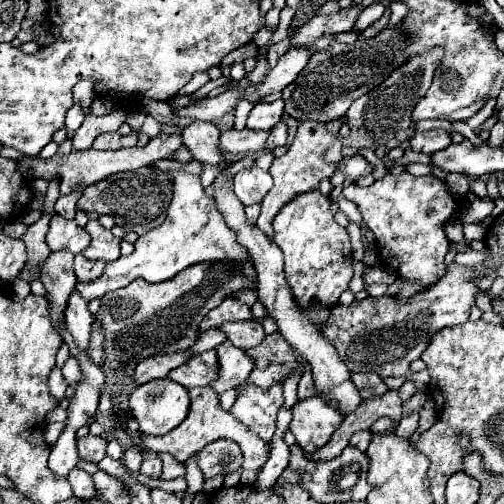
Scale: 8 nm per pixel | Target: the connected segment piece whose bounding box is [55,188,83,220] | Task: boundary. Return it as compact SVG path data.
M77 188L77 192L71 192L69 196L59 196L59 200L55 202L55 214L59 214L68 220L74 219L77 211L77 196L81 194L83 188Z

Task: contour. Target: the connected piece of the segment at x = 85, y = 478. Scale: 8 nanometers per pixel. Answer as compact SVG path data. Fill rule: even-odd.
M75 466L75 468L69 472L67 480L71 482L71 486L73 486L73 494L75 494L77 498L83 498L83 500L95 498L97 492L95 492L95 488L93 488L91 476L89 476L85 470L81 470L81 468Z

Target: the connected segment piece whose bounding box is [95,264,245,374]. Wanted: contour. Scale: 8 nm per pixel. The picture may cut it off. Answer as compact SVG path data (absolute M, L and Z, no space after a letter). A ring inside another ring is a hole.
M195 264L167 282L149 284L137 278L125 288L107 292L99 298L101 308L95 314L103 324L105 336L103 370L121 374L129 360L187 350L197 342L199 324L204 316L235 290L245 290L245 280L241 280L237 272L229 272L225 264Z

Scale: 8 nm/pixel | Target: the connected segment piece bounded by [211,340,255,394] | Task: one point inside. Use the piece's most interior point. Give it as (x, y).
(236, 364)

